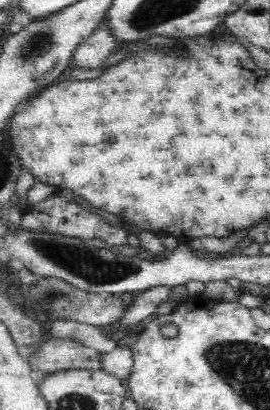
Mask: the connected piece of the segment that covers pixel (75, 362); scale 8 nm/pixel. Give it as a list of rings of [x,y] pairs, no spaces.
[[[52,338],[42,342],[37,350],[28,356],[33,371],[53,373],[59,370],[102,370],[99,357],[94,349],[69,338]]]

